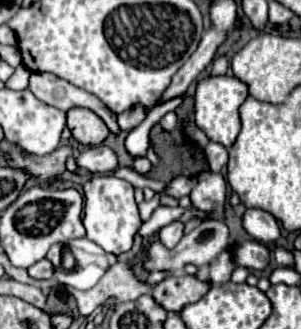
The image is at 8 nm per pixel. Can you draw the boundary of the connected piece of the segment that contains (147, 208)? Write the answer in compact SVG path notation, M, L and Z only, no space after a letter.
M156 192L149 202L142 202L141 204L138 204L142 221L146 221L151 217L153 211L159 206L161 196L162 194L160 192Z

